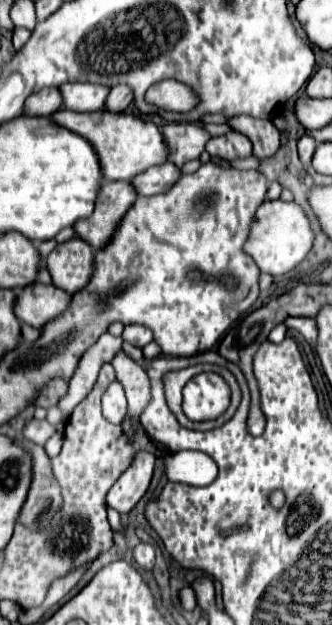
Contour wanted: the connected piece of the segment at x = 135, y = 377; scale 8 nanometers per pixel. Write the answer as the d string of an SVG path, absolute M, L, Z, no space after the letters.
M118 351L112 359L112 367L116 371L116 381L122 383L128 399L128 419L138 419L140 409L148 403L150 397L150 385L146 371L130 359L124 351Z

